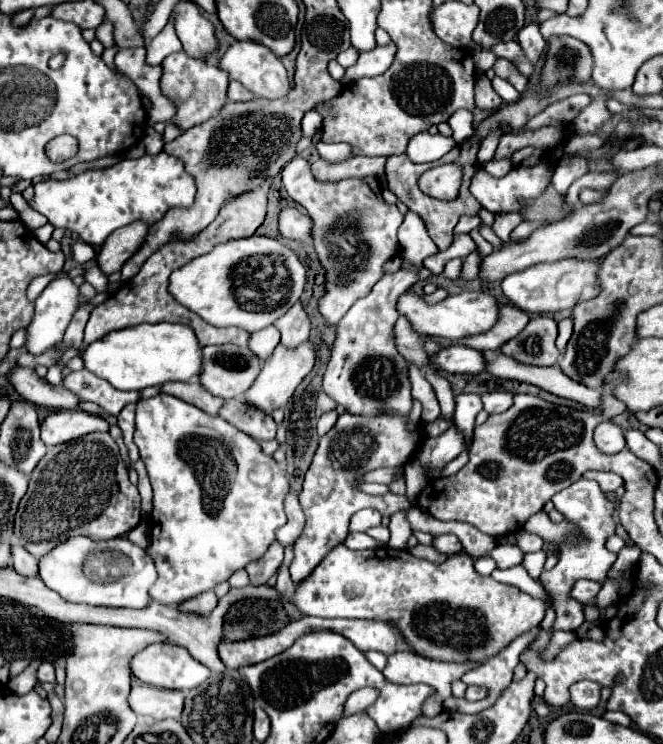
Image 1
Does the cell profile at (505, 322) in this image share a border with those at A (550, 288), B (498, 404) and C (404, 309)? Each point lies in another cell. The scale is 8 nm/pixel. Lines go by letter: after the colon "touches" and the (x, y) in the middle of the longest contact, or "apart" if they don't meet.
A: touches (520, 309)
B: apart
C: touches (469, 335)

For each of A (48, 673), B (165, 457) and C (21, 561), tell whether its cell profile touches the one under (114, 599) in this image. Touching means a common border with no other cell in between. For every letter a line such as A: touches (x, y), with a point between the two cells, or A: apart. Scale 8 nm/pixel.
A: apart
B: touches (155, 570)
C: touches (38, 567)

